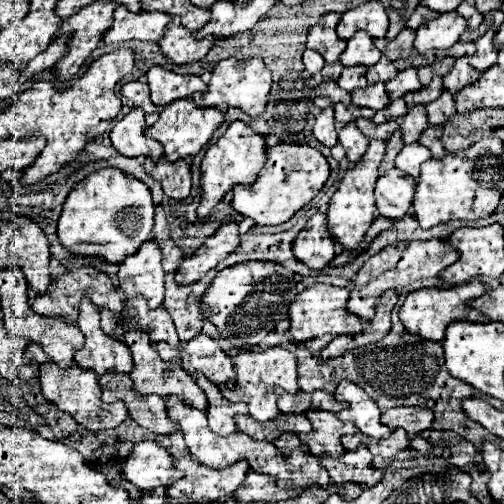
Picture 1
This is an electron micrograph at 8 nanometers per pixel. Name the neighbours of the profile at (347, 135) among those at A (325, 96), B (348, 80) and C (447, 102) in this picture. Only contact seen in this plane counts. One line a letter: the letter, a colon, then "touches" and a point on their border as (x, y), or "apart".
A: apart
B: apart
C: apart

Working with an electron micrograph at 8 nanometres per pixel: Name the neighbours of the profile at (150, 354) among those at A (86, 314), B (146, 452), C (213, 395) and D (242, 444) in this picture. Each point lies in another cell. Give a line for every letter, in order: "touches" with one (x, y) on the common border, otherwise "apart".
A: touches (131, 353)
B: apart
C: touches (200, 388)
D: touches (185, 403)

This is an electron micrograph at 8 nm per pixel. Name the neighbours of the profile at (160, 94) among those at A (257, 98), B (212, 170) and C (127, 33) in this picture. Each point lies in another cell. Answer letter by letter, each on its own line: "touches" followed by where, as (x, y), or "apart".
A: touches (200, 91)
B: apart
C: apart

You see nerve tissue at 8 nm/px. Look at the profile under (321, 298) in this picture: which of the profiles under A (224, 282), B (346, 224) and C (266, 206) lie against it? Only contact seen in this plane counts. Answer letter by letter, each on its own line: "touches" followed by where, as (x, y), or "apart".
A: touches (289, 305)
B: apart
C: apart

